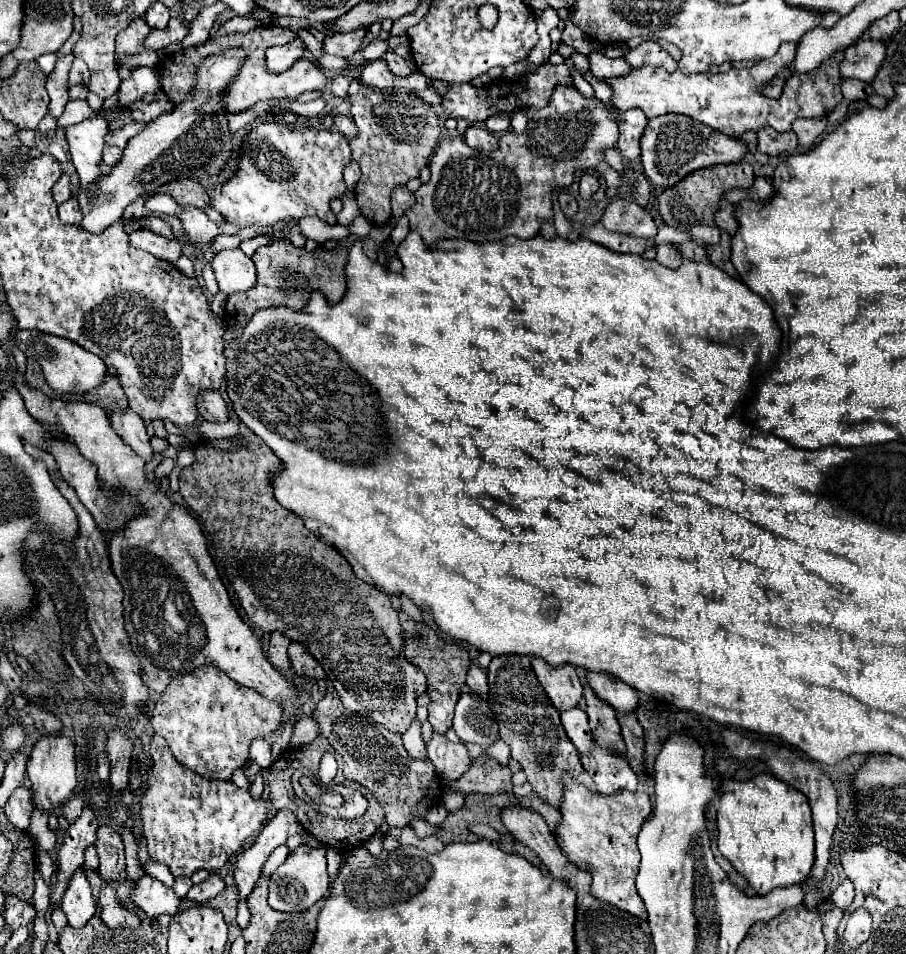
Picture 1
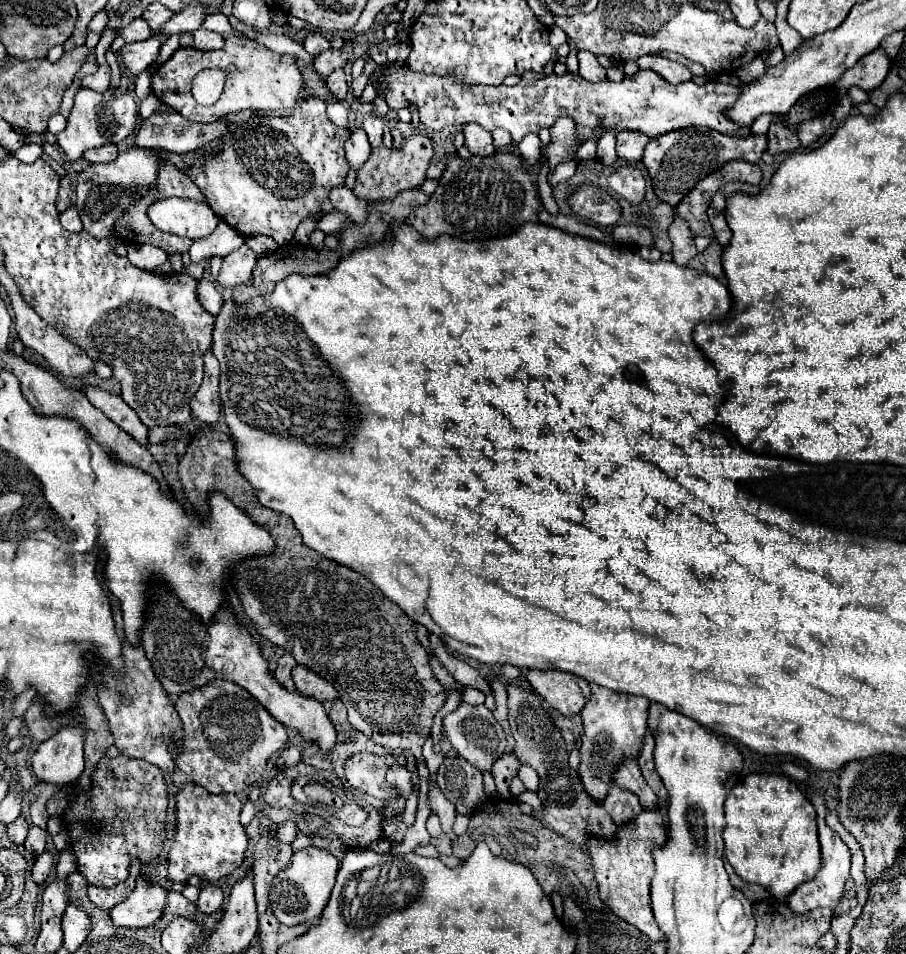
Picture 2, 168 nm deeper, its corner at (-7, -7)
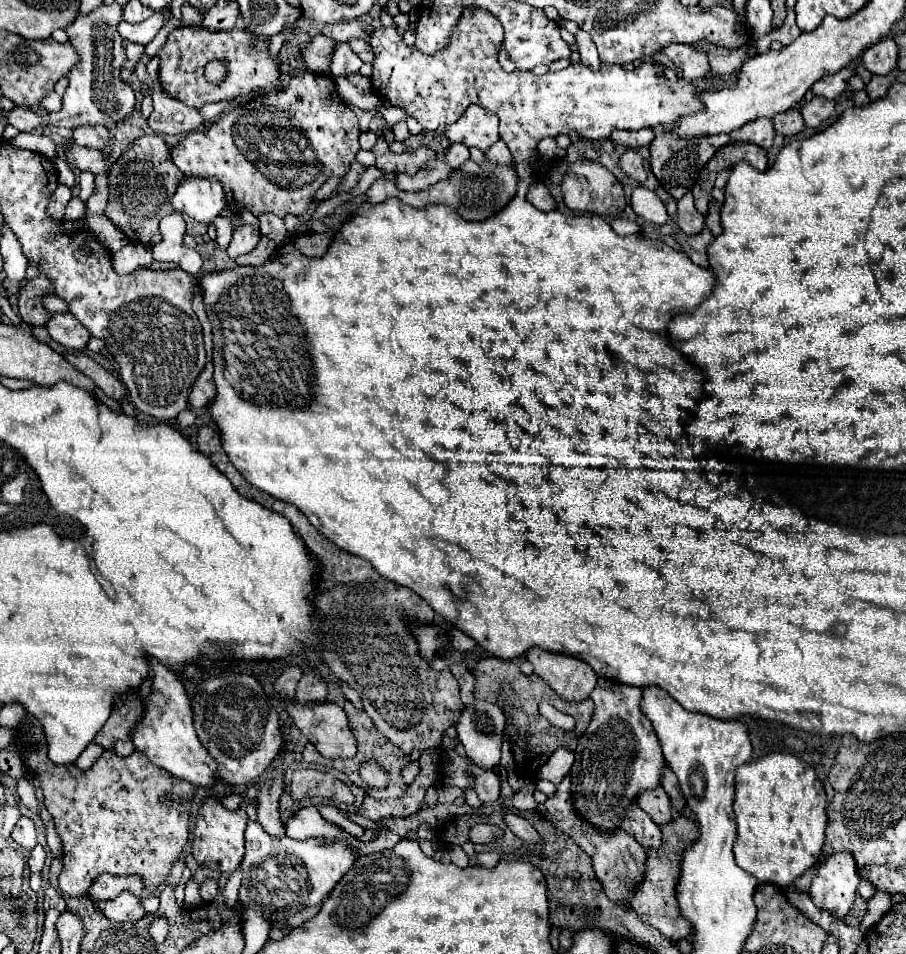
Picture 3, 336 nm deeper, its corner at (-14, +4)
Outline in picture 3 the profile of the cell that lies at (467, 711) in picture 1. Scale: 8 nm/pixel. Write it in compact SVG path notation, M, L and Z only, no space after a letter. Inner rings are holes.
M475 700L459 712L455 724L465 754L481 768L495 768L501 760L505 716L497 704Z

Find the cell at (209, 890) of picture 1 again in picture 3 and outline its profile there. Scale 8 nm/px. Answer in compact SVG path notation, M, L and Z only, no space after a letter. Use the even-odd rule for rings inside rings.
M205 880L201 884L201 896L205 902L213 902L219 896L219 884L215 880Z

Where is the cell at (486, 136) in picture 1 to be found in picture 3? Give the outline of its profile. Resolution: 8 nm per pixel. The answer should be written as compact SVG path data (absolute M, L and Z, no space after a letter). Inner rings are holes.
M469 106L463 116L445 128L449 142L461 142L465 146L477 146L487 152L499 140L499 120L493 112L479 106Z

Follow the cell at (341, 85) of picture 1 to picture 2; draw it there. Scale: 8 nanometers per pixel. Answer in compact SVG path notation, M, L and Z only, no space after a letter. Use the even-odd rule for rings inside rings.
M336 69L336 71L326 79L326 85L328 85L328 89L332 91L332 95L334 95L338 101L346 99L346 95L348 95L348 81L346 81L344 69Z

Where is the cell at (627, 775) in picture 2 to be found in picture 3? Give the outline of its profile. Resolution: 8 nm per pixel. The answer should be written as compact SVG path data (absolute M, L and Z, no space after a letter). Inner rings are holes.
M661 786L645 790L645 792L639 792L637 802L657 824L663 824L663 820L667 820L667 816L673 816L671 800L669 800L667 792Z

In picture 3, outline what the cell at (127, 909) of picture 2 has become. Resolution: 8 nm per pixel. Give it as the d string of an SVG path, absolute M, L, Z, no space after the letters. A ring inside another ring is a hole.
M121 892L117 898L111 898L111 900L105 900L103 904L95 902L97 908L101 908L101 912L109 918L109 920L115 920L115 922L133 922L133 920L139 920L145 916L145 910L141 906L141 900L133 894L133 892Z

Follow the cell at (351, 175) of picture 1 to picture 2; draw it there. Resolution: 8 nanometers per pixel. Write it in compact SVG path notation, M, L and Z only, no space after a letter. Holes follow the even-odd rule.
M362 129L352 131L352 137L346 141L344 149L347 161L354 169L360 169L360 165L364 165L370 157L370 143Z

